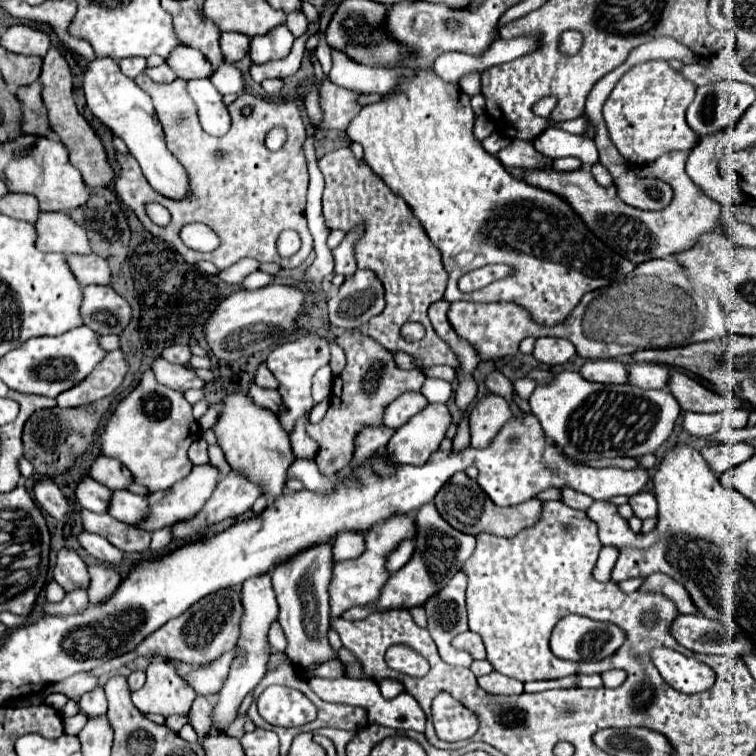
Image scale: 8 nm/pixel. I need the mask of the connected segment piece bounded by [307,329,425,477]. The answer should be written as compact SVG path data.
M343 331L335 343L345 351L347 365L333 381L333 399L319 423L307 423L307 435L317 441L319 449L315 455L321 475L335 477L345 471L355 457L355 437L365 427L381 427L387 405L405 391L419 391L425 375L419 369L399 369L393 355L381 347L373 337L361 331Z

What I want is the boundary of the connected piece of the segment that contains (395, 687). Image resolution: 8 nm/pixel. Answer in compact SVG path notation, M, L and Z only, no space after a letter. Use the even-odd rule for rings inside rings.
M383 679L383 681L379 681L379 689L385 699L393 699L403 691L403 685L397 681L391 681L391 679Z

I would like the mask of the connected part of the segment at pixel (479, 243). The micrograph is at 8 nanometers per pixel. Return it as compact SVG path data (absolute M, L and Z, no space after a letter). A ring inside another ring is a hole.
M417 71L413 79L401 81L381 103L365 105L349 125L347 133L355 143L363 145L367 165L377 171L395 195L403 197L431 243L441 253L443 267L449 273L449 285L445 291L445 299L449 303L459 299L475 303L513 301L527 307L533 319L541 325L559 323L585 293L607 287L615 279L631 273L635 265L601 243L581 223L581 219L577 219L577 215L557 199L557 195L529 187L525 181L511 179L501 161L495 155L489 155L481 143L473 139L473 121L475 115L469 105L469 97L463 91L441 83L435 71ZM489 263L509 265L511 275L479 291L461 293L457 287L459 273L473 271Z

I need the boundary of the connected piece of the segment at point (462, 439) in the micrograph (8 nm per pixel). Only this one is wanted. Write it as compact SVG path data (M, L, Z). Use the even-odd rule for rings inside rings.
M463 417L457 425L457 433L453 439L453 449L463 449L469 445L469 425L467 425L467 417Z

